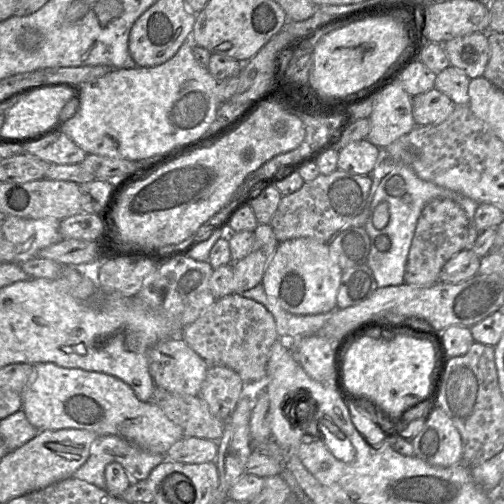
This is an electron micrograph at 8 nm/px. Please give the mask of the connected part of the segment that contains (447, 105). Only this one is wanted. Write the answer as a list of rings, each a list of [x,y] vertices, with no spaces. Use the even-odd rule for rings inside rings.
[[[436,88],[412,97],[416,125],[439,124],[453,112],[455,107],[454,102]]]

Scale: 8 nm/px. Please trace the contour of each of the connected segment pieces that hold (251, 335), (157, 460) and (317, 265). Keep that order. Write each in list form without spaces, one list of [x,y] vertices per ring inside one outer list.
[[[233,293],[219,298],[179,335],[210,365],[233,369],[246,384],[262,385],[271,347],[278,339],[274,316],[259,302]]]
[[[116,435],[98,436],[90,446],[87,461],[73,474],[73,478],[84,480],[101,489],[106,488],[105,469],[112,462],[121,464],[133,481],[146,480],[151,471],[166,459],[166,455],[145,451]]]
[[[301,237],[280,242],[267,269],[262,284],[268,296],[277,299],[286,311],[297,315],[315,315],[337,309],[337,293],[343,269],[335,261],[326,242]]]

